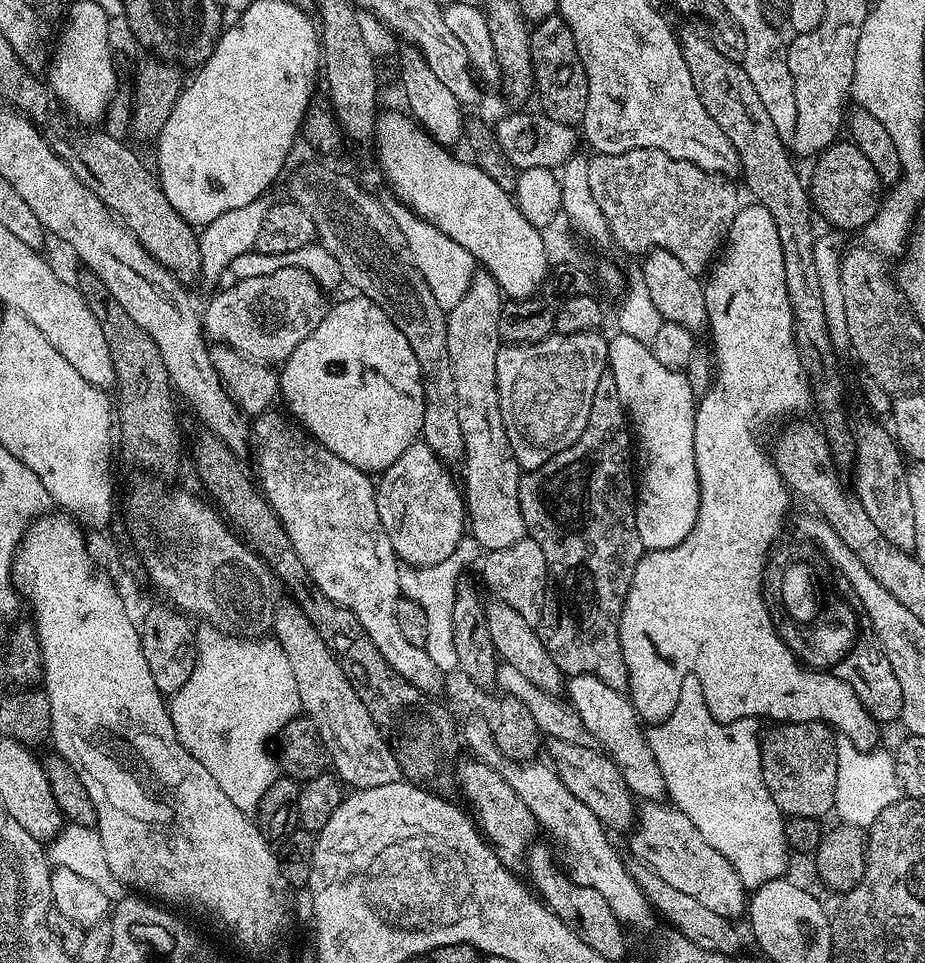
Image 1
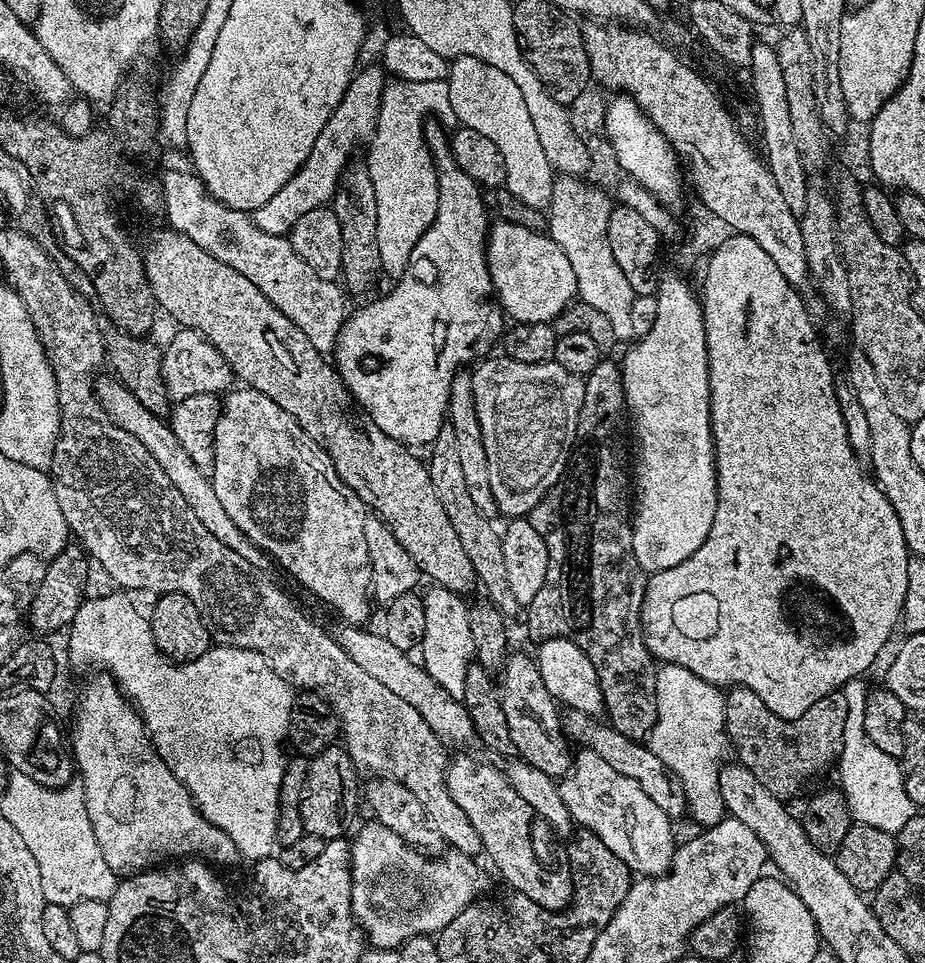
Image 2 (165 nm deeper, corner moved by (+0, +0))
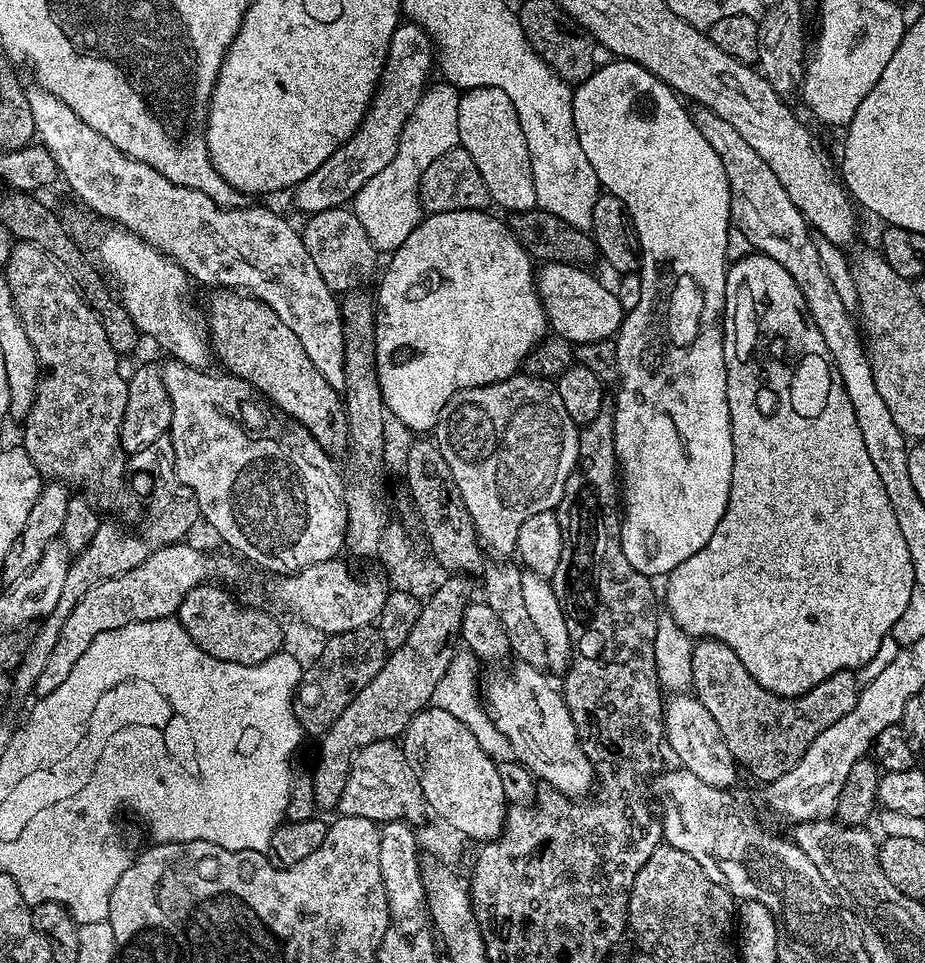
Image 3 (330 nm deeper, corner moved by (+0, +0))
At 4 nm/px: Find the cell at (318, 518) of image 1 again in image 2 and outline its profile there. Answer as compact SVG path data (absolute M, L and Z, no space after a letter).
M247 386L237 389L223 397L220 416L212 432L213 474L210 479L218 502L222 502L226 514L230 514L230 522L242 530L244 537L253 540L275 563L277 560L306 591L329 604L349 625L363 625L368 616L372 586L372 564L364 533L369 513L364 501L340 479L326 450L318 446L278 402Z

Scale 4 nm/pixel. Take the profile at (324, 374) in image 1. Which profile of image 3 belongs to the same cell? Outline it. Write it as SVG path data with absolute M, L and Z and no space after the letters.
M446 210L445 212L433 212L421 219L419 226L398 246L394 258L388 264L388 276L381 275L380 289L374 292L375 321L382 324L382 328L376 328L376 354L377 357L384 353L384 332L392 344L394 360L398 378L402 384L402 392L381 392L384 405L390 413L391 419L400 424L406 424L412 434L428 434L433 431L450 398L458 394L464 388L477 388L494 382L502 382L506 378L517 375L524 367L524 359L532 353L534 346L539 344L545 336L549 335L548 319L544 313L544 304L536 289L536 272L534 261L528 255L528 251L518 242L518 238L511 235L507 227L500 228L500 220L496 216L488 216L484 220L485 213L481 210Z

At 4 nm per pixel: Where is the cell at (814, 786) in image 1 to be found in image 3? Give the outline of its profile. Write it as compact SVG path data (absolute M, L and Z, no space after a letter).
M700 638L693 643L692 648L691 691L696 699L702 702L702 706L706 706L706 710L710 710L710 714L714 714L714 722L718 722L718 726L722 730L722 738L726 742L730 754L736 759L737 765L743 771L745 768L756 780L771 782L782 778L782 774L794 770L798 758L802 758L802 754L806 754L806 750L810 750L810 742L814 742L814 738L818 738L818 734L822 734L822 730L826 730L826 726L834 726L834 722L838 722L838 718L846 718L846 714L850 714L850 710L854 710L856 699L860 697L861 685L856 684L857 673L855 671L830 674L830 678L826 678L826 682L818 682L818 686L814 686L814 690L801 696L779 696L763 688L752 677L750 670L746 670L746 666L742 666L742 658L738 658L738 654L734 654L734 650L730 650L730 646L726 646L721 640Z

